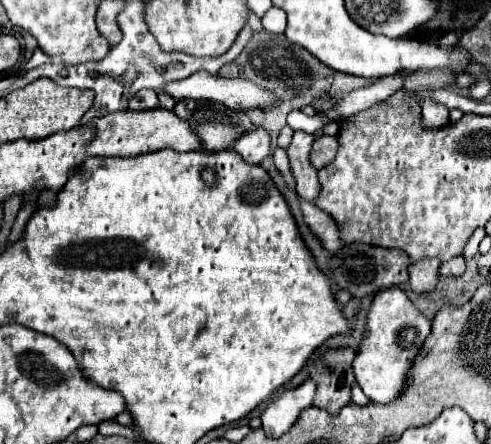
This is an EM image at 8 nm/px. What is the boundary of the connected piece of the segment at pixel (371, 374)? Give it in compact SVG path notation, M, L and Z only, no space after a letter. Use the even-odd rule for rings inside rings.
M394 286L374 296L368 312L366 328L368 328L368 336L360 344L360 350L354 360L354 374L358 386L372 402L378 404L396 402L406 392L412 364L424 340L430 336L432 322L424 314L420 314L414 302L400 288Z

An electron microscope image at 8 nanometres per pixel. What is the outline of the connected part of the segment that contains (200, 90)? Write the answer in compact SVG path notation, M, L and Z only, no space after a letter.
M196 72L186 80L172 82L164 88L172 98L192 98L192 100L212 100L220 102L232 110L250 110L250 108L268 108L276 106L280 100L274 92L256 86L250 80L226 80L212 76L208 72Z

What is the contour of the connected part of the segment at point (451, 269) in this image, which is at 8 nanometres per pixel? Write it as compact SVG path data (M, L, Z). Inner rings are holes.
M456 256L454 260L448 260L440 266L440 276L462 276L464 268L464 256Z

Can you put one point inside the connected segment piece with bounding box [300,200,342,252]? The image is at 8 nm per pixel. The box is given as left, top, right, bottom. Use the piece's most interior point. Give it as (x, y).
(323, 225)

